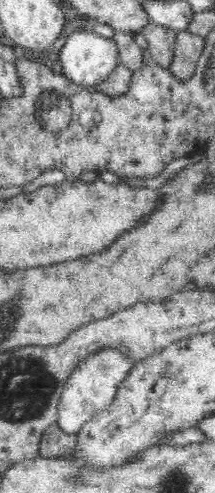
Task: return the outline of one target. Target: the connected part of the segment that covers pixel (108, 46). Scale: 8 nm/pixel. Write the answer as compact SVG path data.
M90 26L72 32L58 53L60 74L72 85L92 87L111 77L119 62L118 46L112 38L96 34Z

